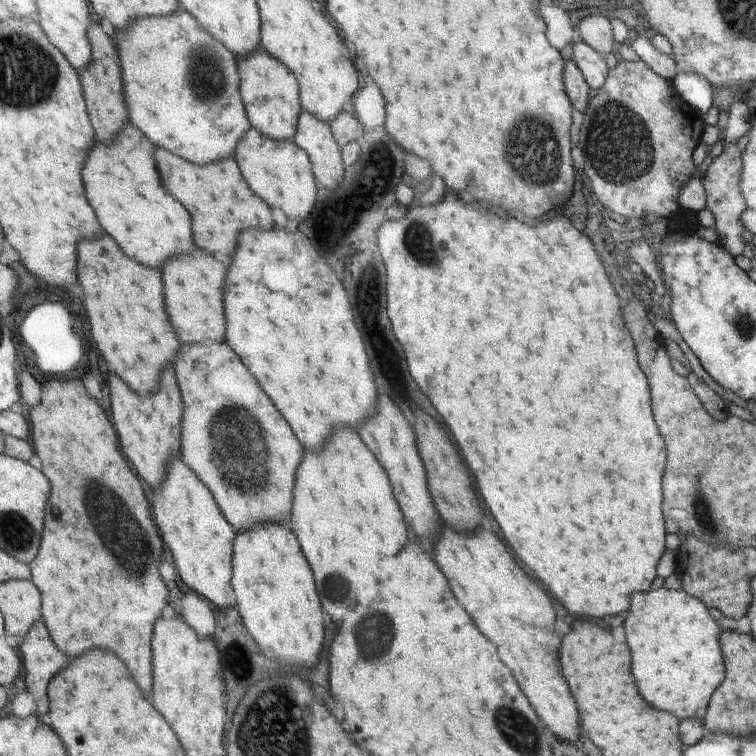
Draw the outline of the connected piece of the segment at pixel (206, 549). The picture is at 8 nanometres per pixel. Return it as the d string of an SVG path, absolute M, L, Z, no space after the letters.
M181 459L169 460L164 482L152 491L154 520L162 528L162 538L172 556L177 572L184 584L203 596L218 612L234 604L234 596L228 600L232 578L233 540L236 530L223 515L210 488Z

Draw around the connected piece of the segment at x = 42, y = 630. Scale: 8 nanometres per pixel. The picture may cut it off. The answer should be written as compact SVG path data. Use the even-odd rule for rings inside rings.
M44 618L19 644L27 670L26 686L36 699L38 716L47 719L52 707L50 685L54 677L70 666L70 656L58 648Z

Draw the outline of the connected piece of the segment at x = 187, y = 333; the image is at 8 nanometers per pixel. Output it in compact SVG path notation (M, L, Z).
M194 248L186 254L170 258L162 266L162 276L166 276L166 308L170 308L170 320L174 320L174 330L178 324L178 340L182 340L182 344L224 341L227 320L222 296L226 266L202 248Z

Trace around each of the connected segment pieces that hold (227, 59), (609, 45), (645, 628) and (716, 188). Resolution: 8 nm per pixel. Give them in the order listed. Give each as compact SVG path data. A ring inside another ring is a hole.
M186 10L172 12L172 16L142 15L129 27L115 30L114 42L121 61L130 123L146 132L146 136L160 148L178 152L178 156L186 156L186 160L194 164L208 164L233 156L252 125L248 122L248 113L244 112L245 104L240 100L234 55L225 44L208 34Z
M592 15L584 18L576 26L581 34L581 40L604 56L616 52L617 45L612 34L608 18L602 15Z
M662 587L631 596L632 606L623 622L628 648L632 652L632 674L636 678L638 690L654 708L672 712L678 720L684 718L704 718L708 700L725 677L725 666L721 653L719 634L721 626L710 617L708 608L697 599L684 592Z
M737 142L725 143L722 153L714 157L707 172L703 175L703 185L707 198L707 208L715 218L716 230L719 234L718 244L722 245L735 259L744 253L742 242L742 221L747 206L744 206L744 197L740 194L738 183L741 180L740 148Z

